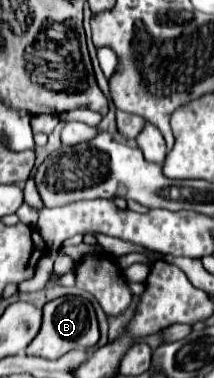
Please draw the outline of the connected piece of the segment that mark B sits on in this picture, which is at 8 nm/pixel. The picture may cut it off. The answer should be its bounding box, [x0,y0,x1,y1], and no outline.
[26,296,100,360]

